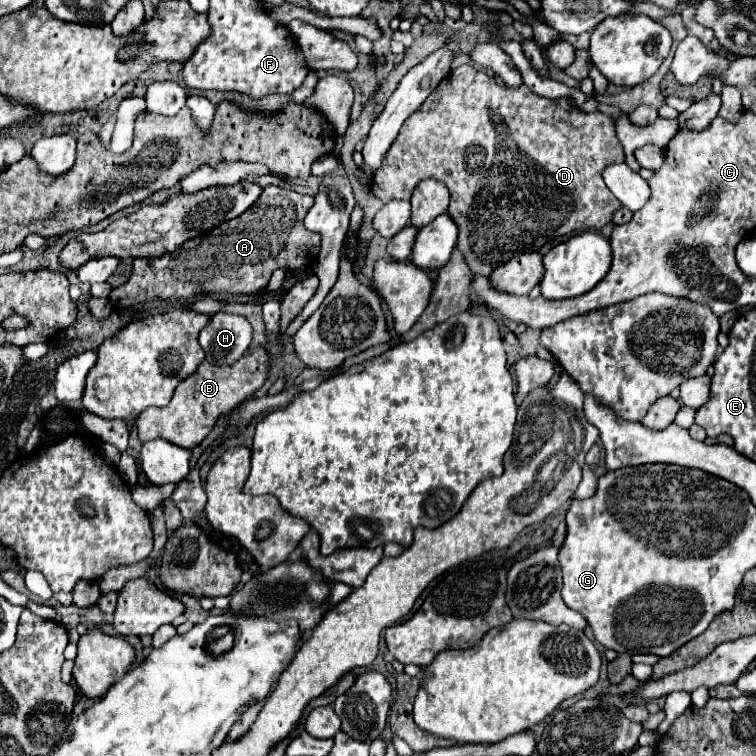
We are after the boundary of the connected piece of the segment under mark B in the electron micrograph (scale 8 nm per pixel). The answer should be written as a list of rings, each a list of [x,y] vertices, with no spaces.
[[[258,348],[250,354],[244,354],[238,362],[232,366],[214,366],[210,362],[202,362],[194,374],[190,374],[186,380],[180,382],[176,388],[176,394],[172,396],[172,402],[164,408],[148,408],[138,416],[136,428],[138,438],[142,442],[164,438],[176,446],[192,450],[196,444],[200,444],[212,426],[216,424],[218,416],[226,414],[234,406],[238,406],[242,400],[252,396],[266,380],[268,372],[268,352],[266,348]]]

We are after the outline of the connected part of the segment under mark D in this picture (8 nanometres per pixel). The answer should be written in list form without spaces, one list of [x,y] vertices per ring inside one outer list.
[[[460,66],[460,68],[452,70],[438,84],[438,88],[428,96],[428,100],[420,106],[420,110],[416,110],[416,114],[412,114],[412,118],[408,118],[408,122],[404,122],[404,126],[400,128],[398,138],[394,140],[392,148],[388,150],[388,158],[384,160],[384,166],[376,172],[376,178],[372,180],[372,190],[370,192],[376,198],[380,198],[382,202],[410,200],[410,194],[420,184],[420,180],[434,178],[434,180],[442,182],[450,192],[448,214],[452,216],[452,220],[458,226],[458,248],[460,248],[460,252],[464,254],[464,258],[468,258],[468,264],[470,264],[474,274],[490,276],[496,266],[508,262],[510,258],[514,258],[514,256],[518,256],[522,252],[540,250],[542,246],[546,246],[552,240],[562,238],[566,234],[584,232],[584,230],[600,230],[608,222],[612,222],[612,214],[620,208],[620,202],[616,202],[616,198],[612,198],[612,192],[604,184],[602,170],[604,170],[604,166],[618,164],[618,162],[624,162],[624,150],[622,150],[620,140],[616,138],[614,122],[606,114],[600,114],[600,112],[586,114],[586,112],[578,110],[578,106],[574,102],[570,102],[568,98],[558,98],[558,100],[542,98],[542,96],[534,94],[526,84],[522,84],[518,88],[504,88],[494,80],[494,76],[490,76],[486,72],[480,72],[480,70],[472,68],[472,66]]]

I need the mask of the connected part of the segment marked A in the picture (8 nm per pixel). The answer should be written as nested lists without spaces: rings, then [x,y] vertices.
[[[266,186],[262,190],[262,194],[258,196],[258,200],[238,218],[228,220],[220,226],[216,226],[214,230],[196,236],[188,242],[182,244],[182,248],[176,248],[174,252],[168,252],[164,256],[158,258],[136,258],[132,262],[132,274],[128,278],[128,282],[124,282],[118,288],[112,288],[110,292],[110,302],[118,308],[128,308],[132,304],[144,302],[148,298],[176,298],[176,300],[186,300],[192,298],[200,292],[208,294],[254,294],[266,288],[270,276],[274,270],[284,268],[288,272],[292,270],[300,270],[306,268],[310,264],[316,262],[318,254],[320,254],[320,234],[316,232],[308,232],[304,228],[304,216],[306,212],[312,208],[314,198],[312,196],[304,196],[280,186]]]

